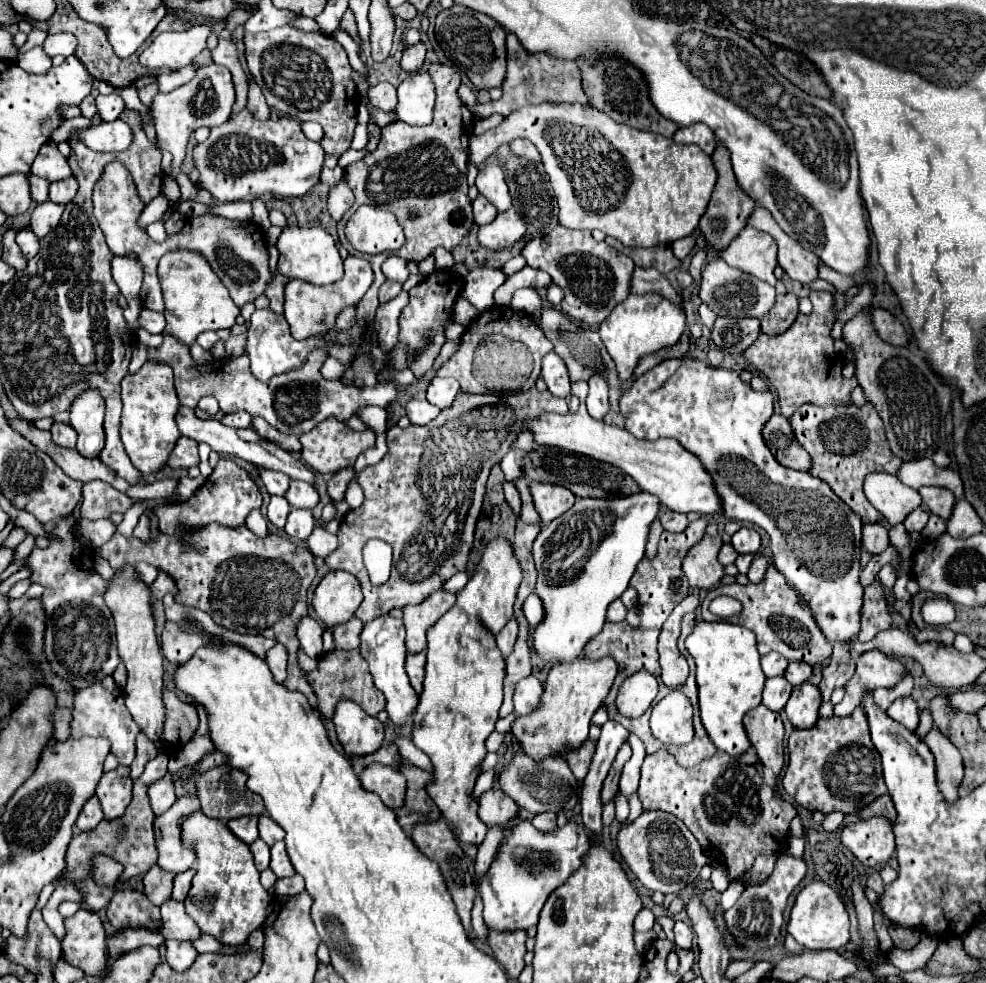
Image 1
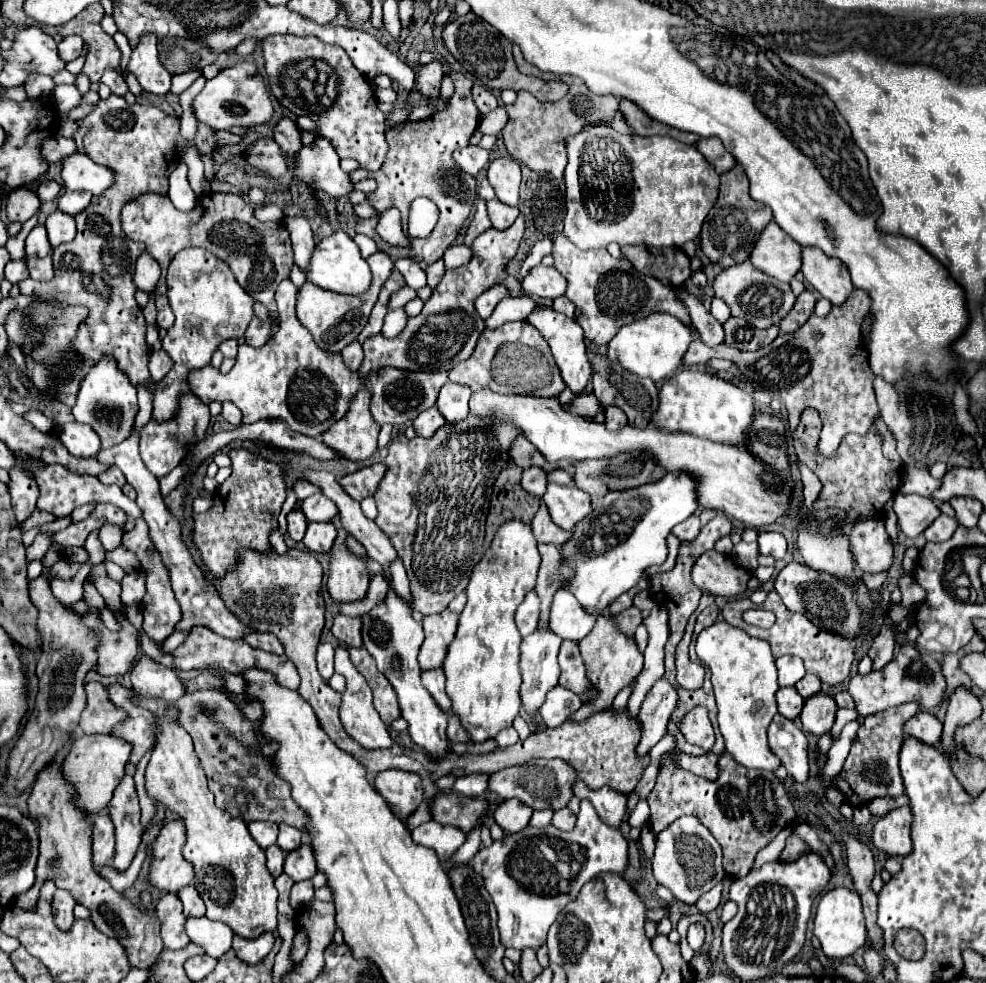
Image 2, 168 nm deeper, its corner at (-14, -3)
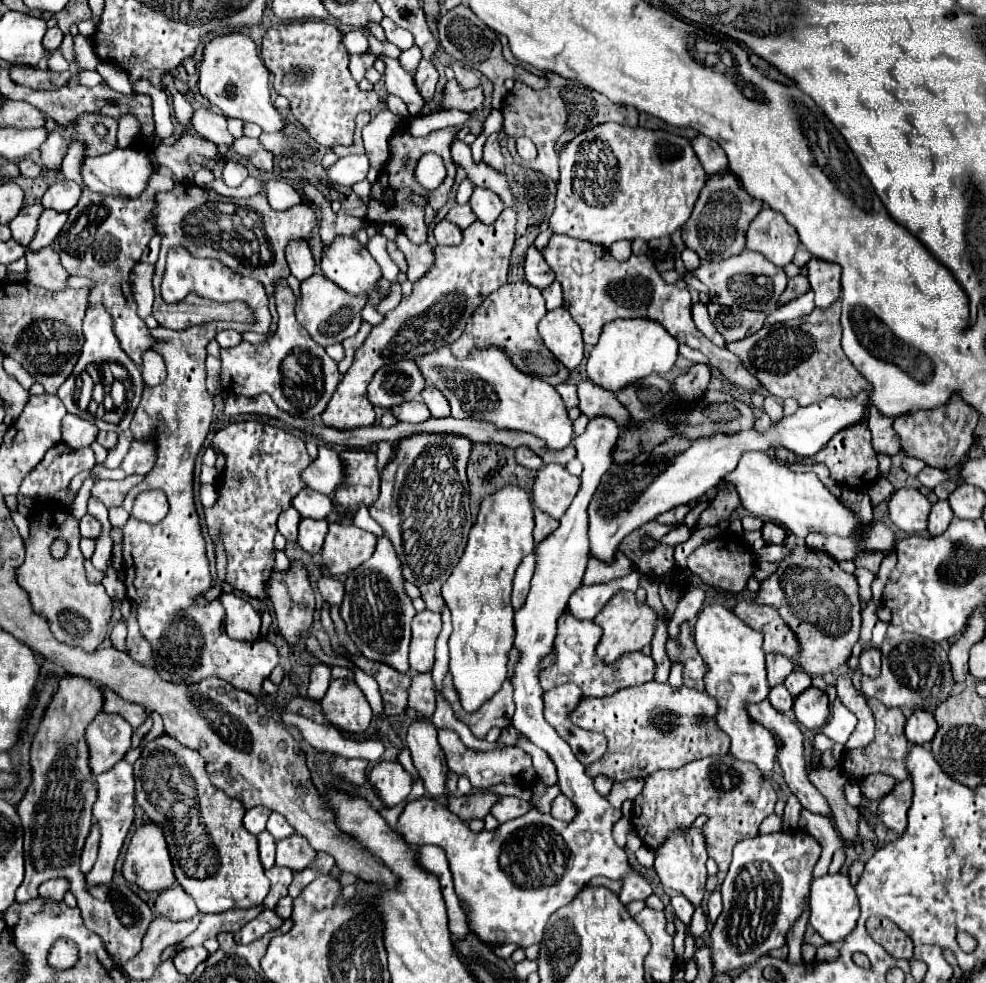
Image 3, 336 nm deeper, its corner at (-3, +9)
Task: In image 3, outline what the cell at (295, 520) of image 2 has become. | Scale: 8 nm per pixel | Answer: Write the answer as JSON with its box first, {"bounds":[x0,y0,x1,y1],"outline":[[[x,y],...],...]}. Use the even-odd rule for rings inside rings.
{"bounds":[279,507,301,541],"outline":[[[289,507],[287,511],[283,511],[279,515],[279,533],[287,539],[287,541],[297,541],[297,525],[301,521],[301,515],[299,511],[295,511],[295,507]]]}

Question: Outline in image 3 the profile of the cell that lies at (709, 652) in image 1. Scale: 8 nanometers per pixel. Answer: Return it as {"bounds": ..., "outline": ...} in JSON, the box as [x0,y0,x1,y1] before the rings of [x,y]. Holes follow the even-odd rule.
{"bounds":[695,605,775,773],"outline":[[[705,605],[695,623],[695,645],[709,667],[705,675],[705,691],[717,701],[717,725],[729,735],[729,753],[739,761],[755,763],[763,773],[769,773],[775,763],[775,739],[747,713],[747,703],[759,703],[769,695],[765,679],[765,651],[763,635],[751,631],[739,617],[723,605]]]}

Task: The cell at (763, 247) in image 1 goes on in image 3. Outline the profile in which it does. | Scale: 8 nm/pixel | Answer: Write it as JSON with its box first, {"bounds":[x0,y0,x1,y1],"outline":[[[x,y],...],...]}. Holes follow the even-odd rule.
{"bounds":[747,207,799,267],"outline":[[[765,207],[747,229],[747,249],[765,255],[777,267],[791,263],[799,245],[797,231],[781,213]]]}

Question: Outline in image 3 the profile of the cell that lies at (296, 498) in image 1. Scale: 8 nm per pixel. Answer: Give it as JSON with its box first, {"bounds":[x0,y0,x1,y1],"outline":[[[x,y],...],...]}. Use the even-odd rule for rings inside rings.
{"bounds":[293,489,333,519],"outline":[[[303,489],[295,495],[293,507],[301,513],[301,517],[311,517],[311,519],[325,519],[331,513],[333,501],[329,495],[323,495],[313,489]]]}

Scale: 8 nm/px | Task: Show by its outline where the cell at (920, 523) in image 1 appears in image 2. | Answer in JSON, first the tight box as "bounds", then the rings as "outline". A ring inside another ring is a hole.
{"bounds":[924,515,958,541],"outline":[[[940,515],[932,525],[930,529],[924,531],[924,537],[928,541],[948,541],[954,531],[958,529],[958,521],[956,517],[948,517],[948,515]]]}

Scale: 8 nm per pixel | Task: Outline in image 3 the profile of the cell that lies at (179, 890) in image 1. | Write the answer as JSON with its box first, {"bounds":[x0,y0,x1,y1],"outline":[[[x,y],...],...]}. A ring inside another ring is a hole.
{"bounds":[155,885,199,921],"outline":[[[177,885],[165,889],[157,897],[155,907],[157,907],[157,913],[167,915],[173,921],[189,919],[189,917],[193,917],[193,915],[199,913],[197,907],[195,907],[195,901],[183,891],[183,887],[177,887]]]}

